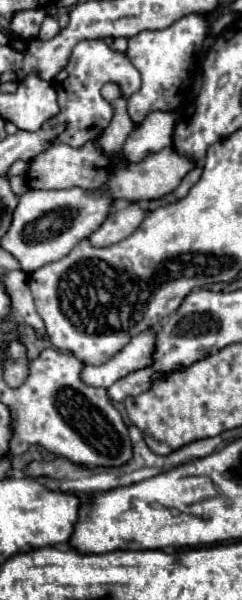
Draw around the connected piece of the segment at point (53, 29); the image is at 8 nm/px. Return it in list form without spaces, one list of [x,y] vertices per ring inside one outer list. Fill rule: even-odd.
[[[46,17],[46,19],[44,19],[44,23],[42,23],[42,29],[40,29],[38,39],[52,39],[58,31],[60,31],[58,21],[56,21],[54,17]]]

